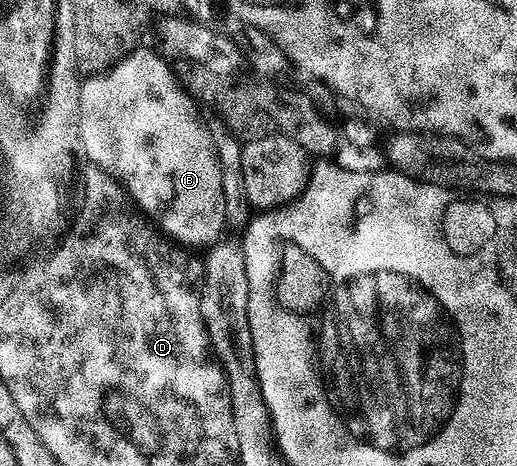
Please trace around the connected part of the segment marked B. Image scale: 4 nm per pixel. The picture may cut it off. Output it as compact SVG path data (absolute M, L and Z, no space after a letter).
M142 47L135 48L133 53L115 63L105 73L87 76L81 82L77 107L77 140L80 145L82 141L81 152L86 160L106 176L113 177L128 197L130 192L131 199L139 205L137 208L171 242L191 250L201 245L209 247L219 240L226 225L220 187L220 163L214 154L207 126L202 126L194 114L195 106L175 80L171 62L165 56L154 53Z

